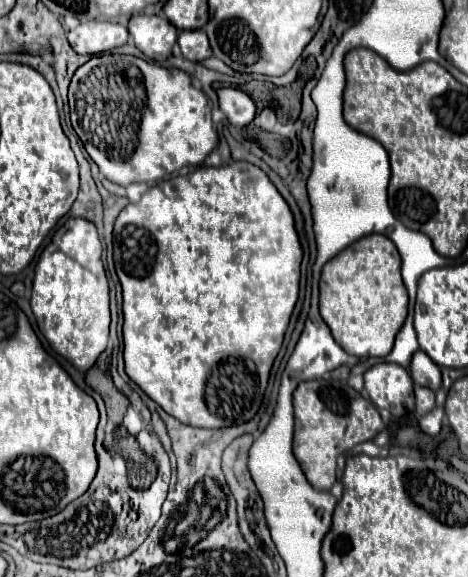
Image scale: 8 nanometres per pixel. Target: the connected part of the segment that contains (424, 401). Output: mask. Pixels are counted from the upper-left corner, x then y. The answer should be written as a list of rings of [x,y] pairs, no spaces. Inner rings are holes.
[[[415,386],[415,414],[427,414],[435,406],[435,394],[433,390],[425,386]]]

